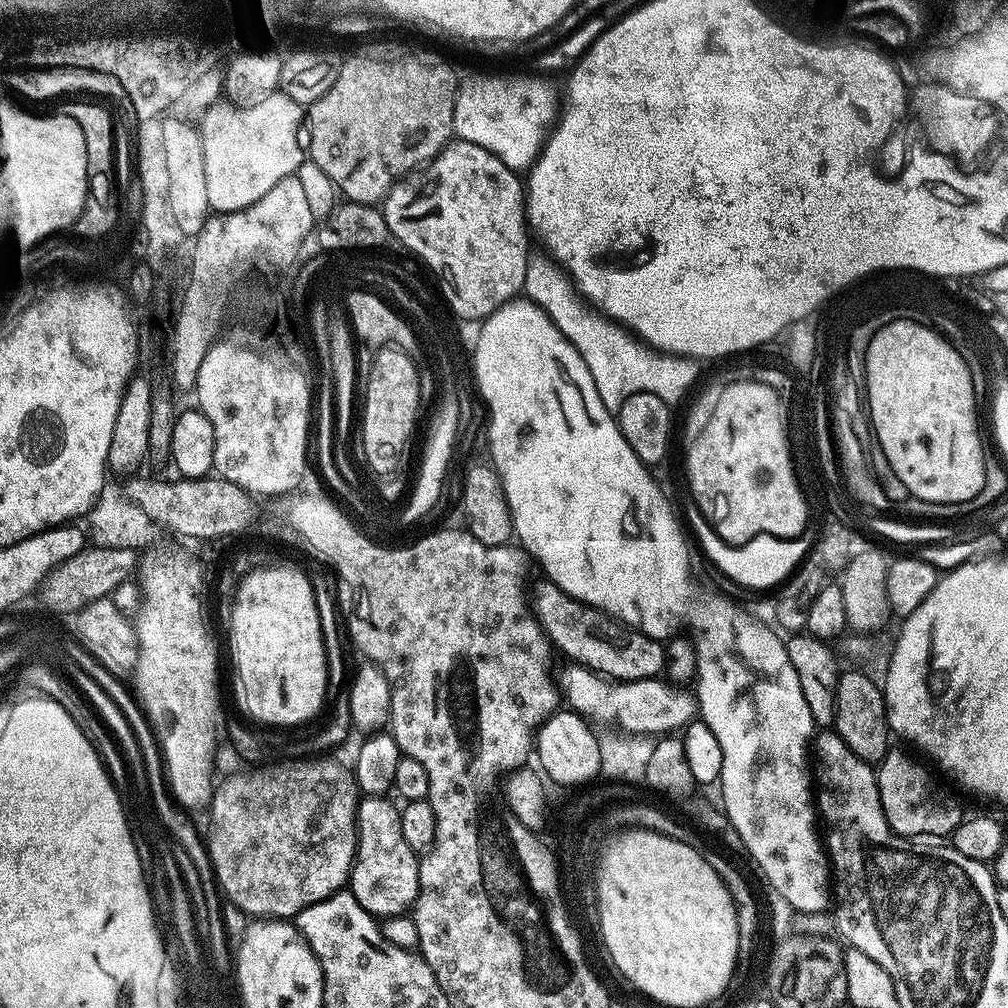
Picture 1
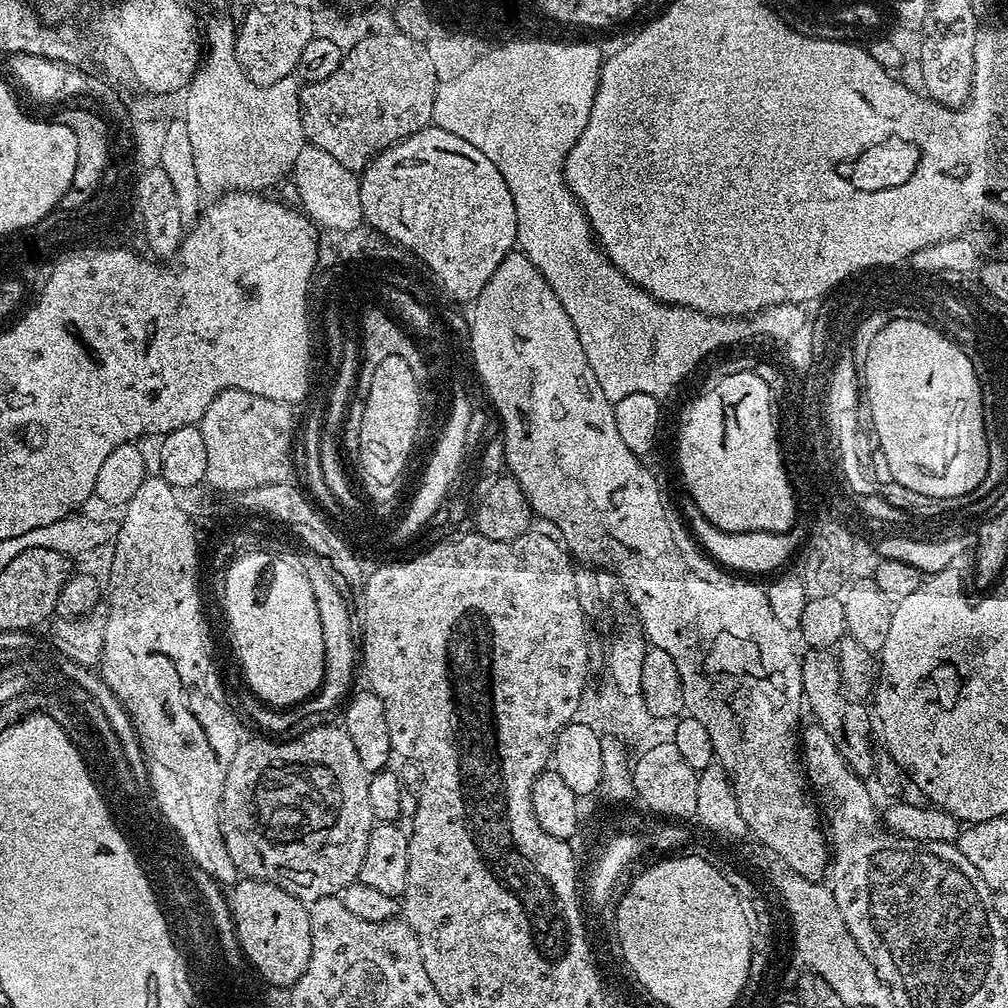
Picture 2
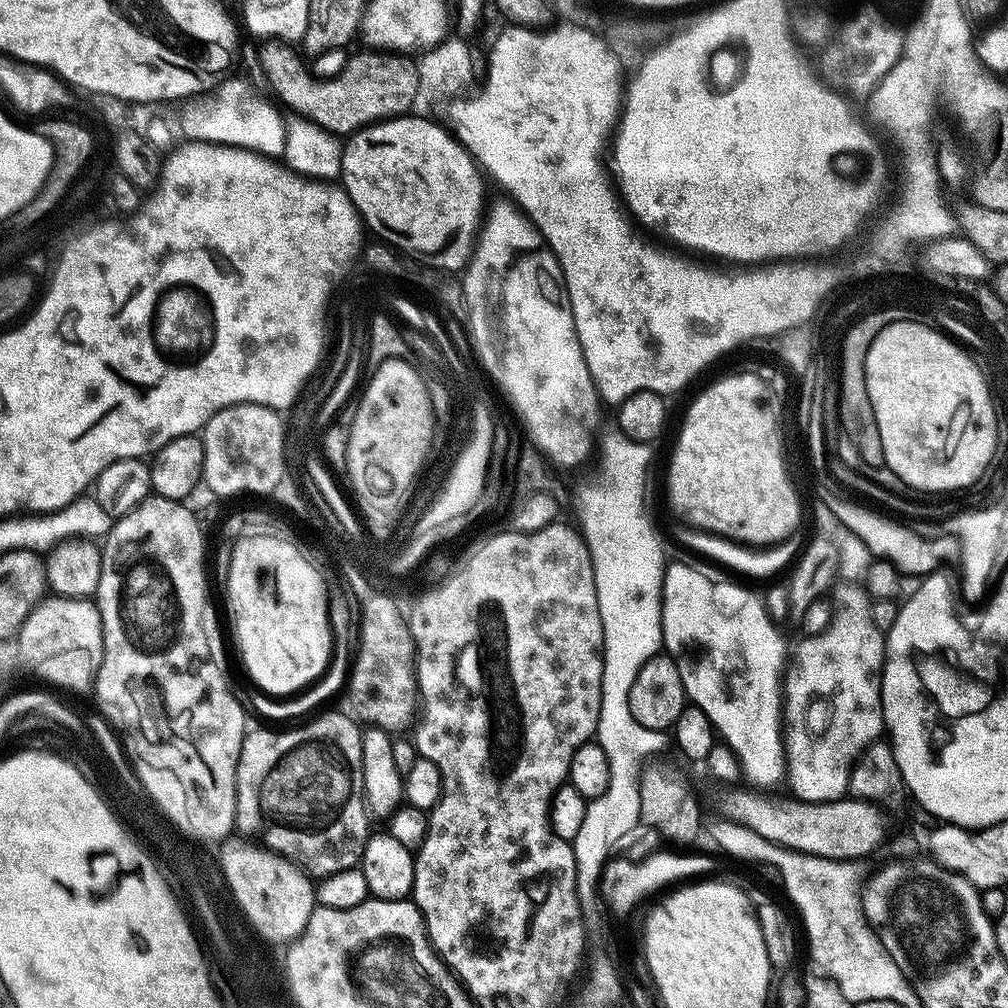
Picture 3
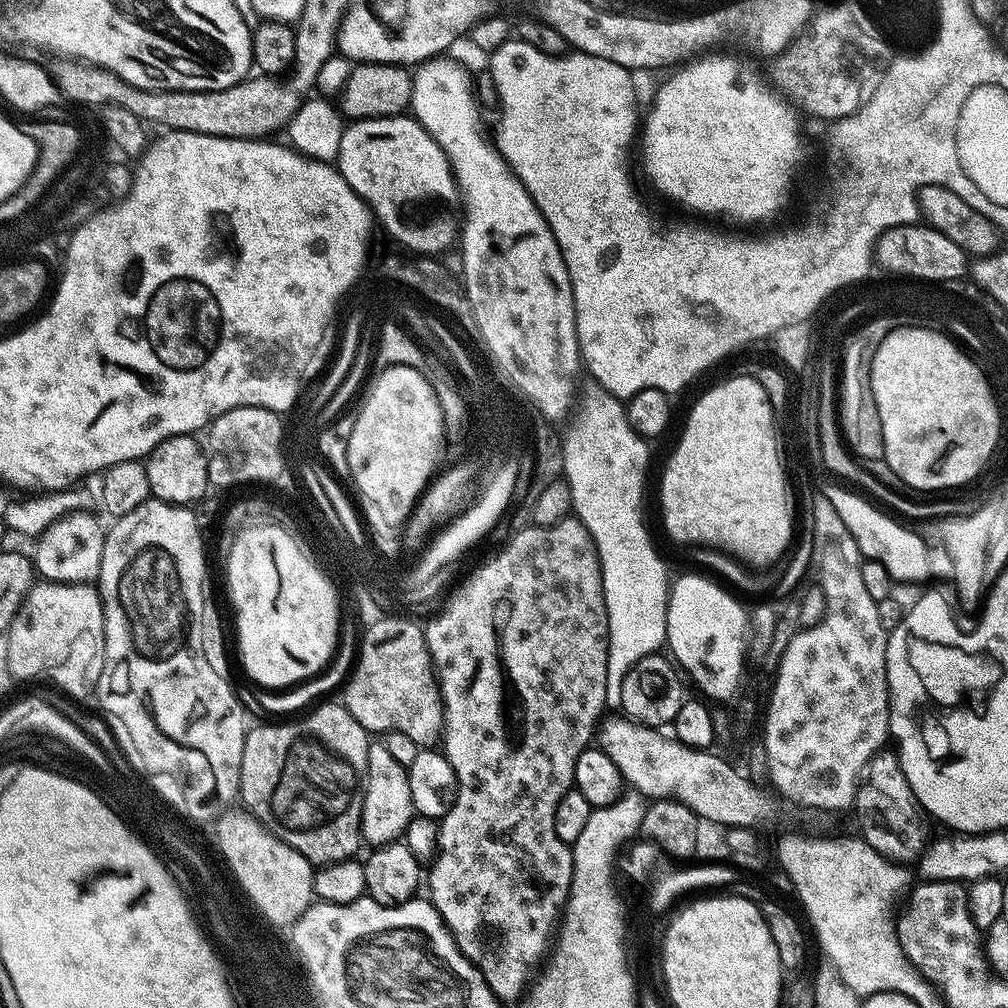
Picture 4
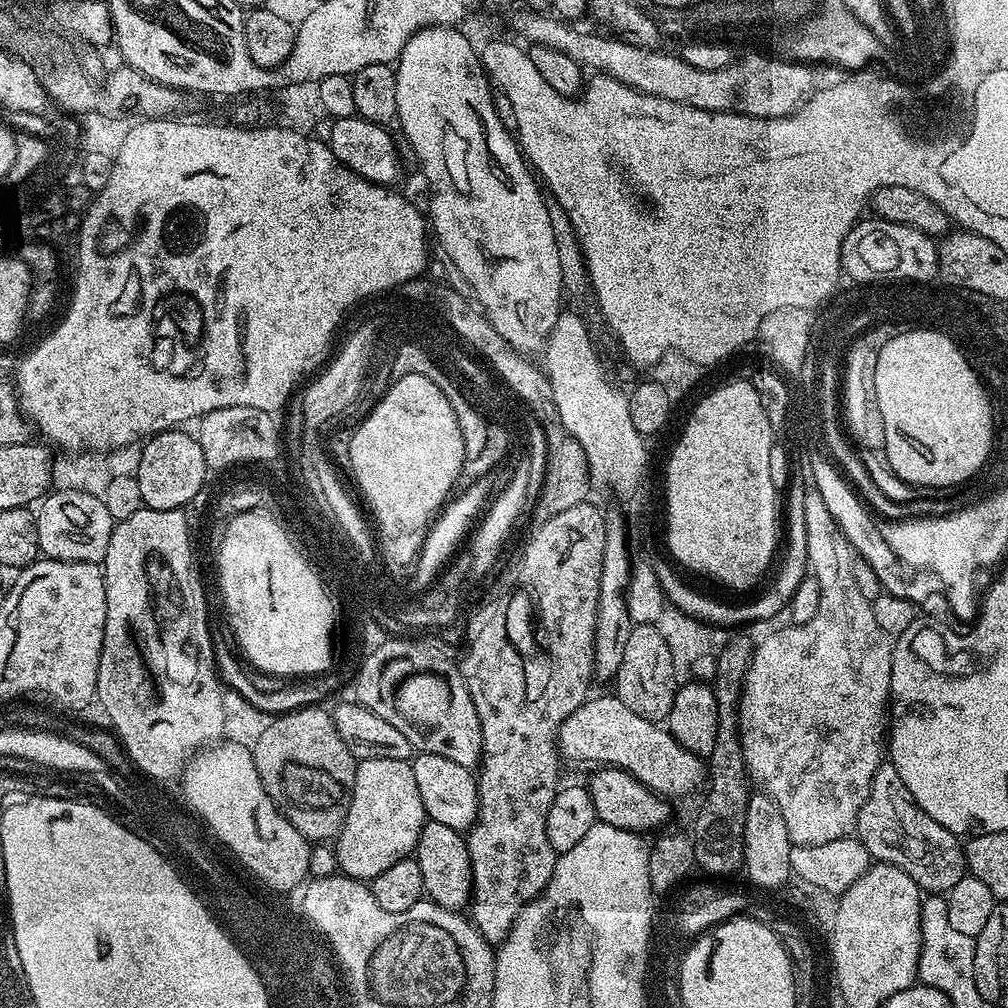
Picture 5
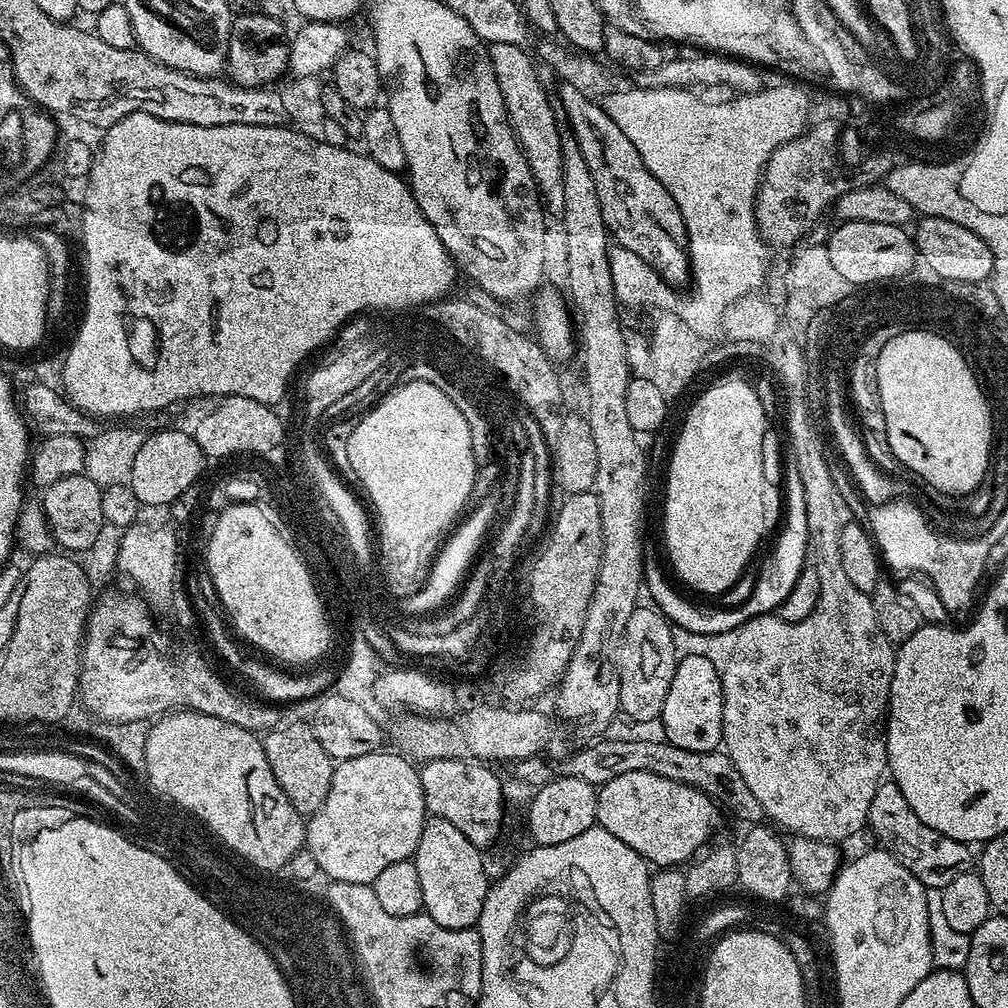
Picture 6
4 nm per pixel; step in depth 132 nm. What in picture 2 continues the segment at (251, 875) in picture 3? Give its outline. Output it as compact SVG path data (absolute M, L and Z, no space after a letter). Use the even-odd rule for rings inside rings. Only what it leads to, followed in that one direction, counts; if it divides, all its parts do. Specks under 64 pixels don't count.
M241 879L230 896L230 911L235 921L236 938L249 965L259 975L264 975L272 986L291 986L306 970L312 953L312 931L305 901L290 894L281 885L268 884L264 880Z

